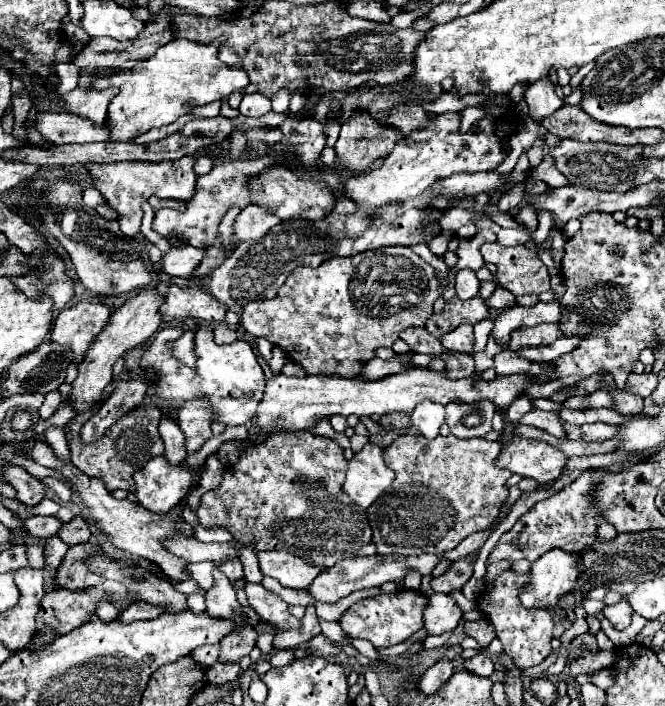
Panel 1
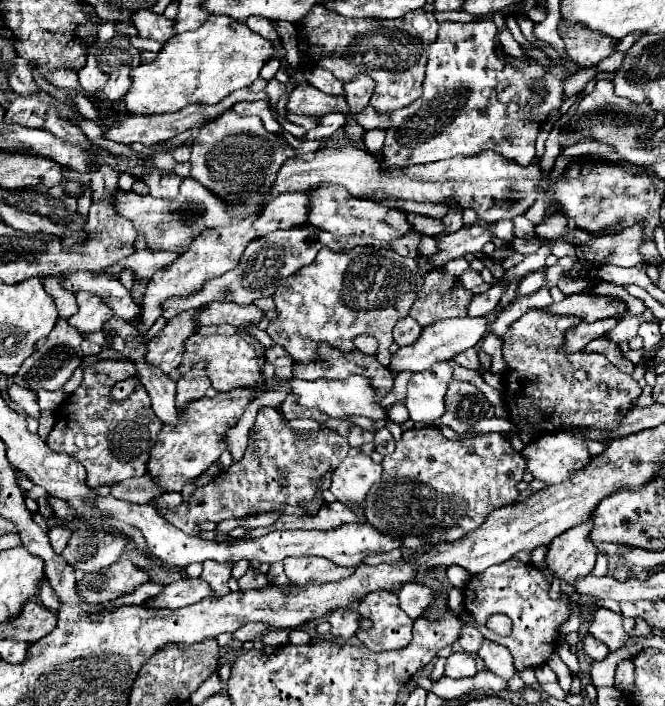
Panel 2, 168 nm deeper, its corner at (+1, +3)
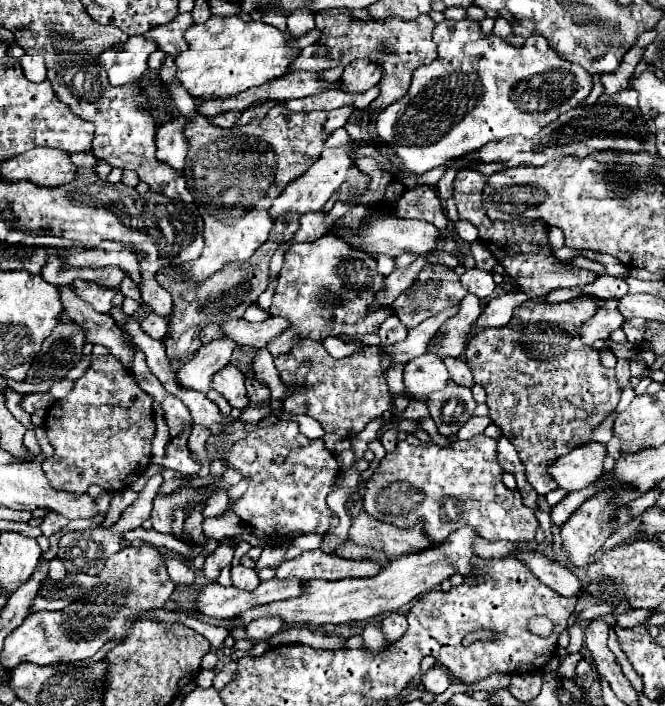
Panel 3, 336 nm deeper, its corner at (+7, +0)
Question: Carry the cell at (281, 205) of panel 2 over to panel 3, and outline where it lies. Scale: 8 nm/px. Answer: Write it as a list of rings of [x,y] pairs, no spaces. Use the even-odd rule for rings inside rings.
[[[324,148],[324,152],[320,154],[320,158],[302,174],[298,176],[294,182],[290,182],[284,192],[274,200],[270,214],[272,218],[278,218],[290,210],[306,214],[306,212],[318,212],[322,210],[322,206],[330,200],[330,196],[338,190],[338,186],[344,182],[348,168],[354,164],[354,158],[350,154],[350,150],[344,148]]]

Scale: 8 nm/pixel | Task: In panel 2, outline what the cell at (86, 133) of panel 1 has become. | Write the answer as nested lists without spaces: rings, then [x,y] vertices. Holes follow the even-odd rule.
[[[242,89],[242,91],[234,91],[230,97],[222,99],[218,105],[208,105],[208,107],[202,107],[202,105],[192,105],[188,109],[182,109],[182,111],[176,111],[176,113],[170,113],[170,115],[130,115],[122,121],[116,121],[112,125],[106,127],[104,131],[104,137],[110,139],[110,141],[118,141],[118,143],[124,143],[124,145],[132,145],[132,143],[144,143],[144,145],[152,145],[152,143],[162,143],[166,139],[172,139],[174,135],[190,129],[190,127],[200,127],[204,125],[208,119],[216,119],[218,115],[222,115],[224,111],[228,111],[234,103],[238,101],[256,101],[256,99],[266,99],[266,93],[260,91],[260,93],[250,93],[248,89]]]

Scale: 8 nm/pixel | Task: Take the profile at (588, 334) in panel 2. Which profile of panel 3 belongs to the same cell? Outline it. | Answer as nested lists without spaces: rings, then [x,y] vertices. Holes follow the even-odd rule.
[[[616,298],[604,300],[596,316],[592,316],[588,322],[582,324],[580,340],[592,346],[596,340],[606,340],[610,332],[618,330],[622,324],[624,324],[624,316],[618,312],[618,300]]]

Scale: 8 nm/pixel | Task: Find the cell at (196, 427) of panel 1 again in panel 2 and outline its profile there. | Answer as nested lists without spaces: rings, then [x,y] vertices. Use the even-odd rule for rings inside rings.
[[[198,363],[196,369],[182,375],[176,383],[176,405],[178,409],[184,409],[190,401],[202,399],[206,395],[206,389],[210,387],[210,379],[204,373],[204,363]]]

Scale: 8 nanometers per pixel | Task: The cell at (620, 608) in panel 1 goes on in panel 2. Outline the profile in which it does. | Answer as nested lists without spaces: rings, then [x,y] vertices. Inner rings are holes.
[[[600,607],[596,611],[594,623],[590,625],[590,633],[596,639],[600,639],[602,643],[606,643],[610,651],[616,651],[618,647],[622,647],[628,641],[628,635],[622,629],[622,615],[606,607]]]

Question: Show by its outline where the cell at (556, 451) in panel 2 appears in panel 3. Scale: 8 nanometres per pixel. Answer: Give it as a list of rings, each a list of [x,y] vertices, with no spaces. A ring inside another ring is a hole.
[[[590,442],[586,446],[574,448],[566,456],[560,456],[560,460],[556,460],[556,464],[550,466],[550,474],[560,488],[574,492],[586,488],[602,476],[604,458],[606,444]]]

